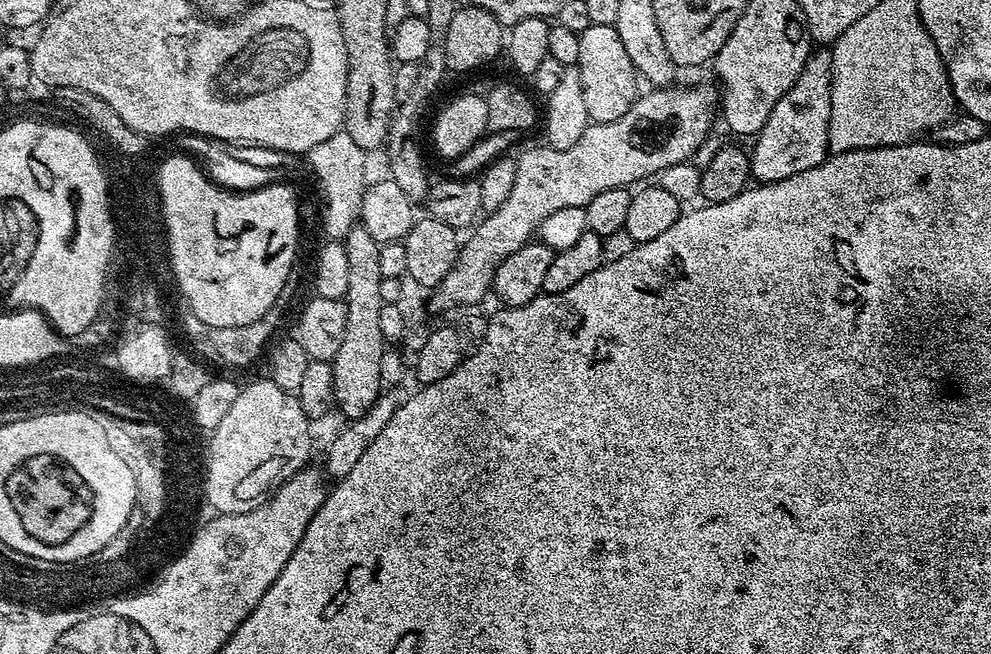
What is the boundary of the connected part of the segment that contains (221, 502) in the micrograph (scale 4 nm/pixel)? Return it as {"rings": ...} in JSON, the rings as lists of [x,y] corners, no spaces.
{"rings":[[[267,378],[256,380],[253,384],[245,383],[238,398],[234,398],[230,410],[222,414],[222,420],[210,432],[213,443],[211,463],[207,463],[207,472],[208,493],[212,502],[208,508],[227,516],[237,516],[257,508],[269,493],[279,488],[285,480],[289,480],[295,472],[299,472],[309,463],[312,436],[308,433],[308,427],[310,427],[308,416],[293,393],[282,390],[273,380]]]}

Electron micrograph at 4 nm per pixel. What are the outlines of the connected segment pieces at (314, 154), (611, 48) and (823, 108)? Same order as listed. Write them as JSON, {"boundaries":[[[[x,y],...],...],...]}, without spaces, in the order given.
{"boundaries":[[[[336,132],[325,142],[320,142],[306,154],[314,172],[316,182],[322,192],[324,212],[322,228],[329,241],[340,242],[357,223],[361,198],[366,187],[366,156],[365,149],[358,146],[348,132]]],[[[591,24],[585,32],[580,33],[578,42],[580,77],[582,94],[586,101],[586,114],[593,124],[614,122],[630,110],[638,95],[636,80],[638,73],[630,60],[618,30],[614,24]]],[[[828,50],[813,51],[794,86],[790,86],[774,110],[770,110],[766,126],[762,126],[762,130],[754,137],[756,145],[750,148],[753,181],[772,184],[775,180],[790,178],[790,174],[802,174],[802,170],[810,170],[828,159],[831,93],[832,53]]]]}

